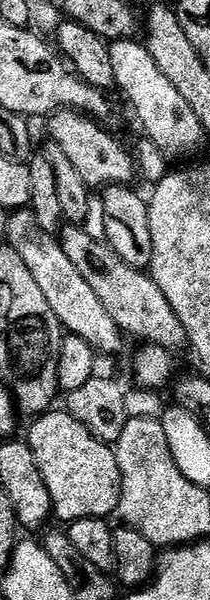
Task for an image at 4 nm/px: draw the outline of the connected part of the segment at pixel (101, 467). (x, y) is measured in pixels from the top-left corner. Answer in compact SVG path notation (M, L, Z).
M58 409L35 417L28 435L38 471L50 496L53 517L63 524L85 518L109 519L118 509L118 495L122 492L122 473L113 449L94 437L87 426L65 409Z

